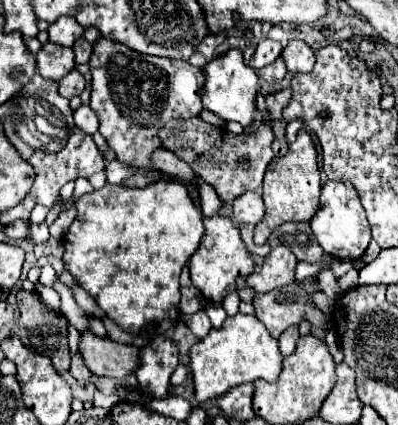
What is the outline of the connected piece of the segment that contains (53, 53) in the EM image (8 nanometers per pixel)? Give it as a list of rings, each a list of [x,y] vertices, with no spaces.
[[[49,42],[43,44],[35,58],[37,58],[37,70],[43,78],[61,80],[67,72],[75,68],[73,50],[57,46],[57,44],[49,44]]]

